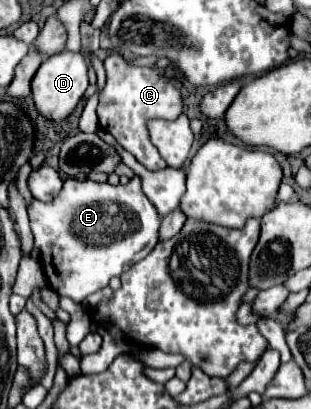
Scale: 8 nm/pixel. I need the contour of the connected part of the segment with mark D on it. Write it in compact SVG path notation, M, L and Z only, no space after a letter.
M61 52L61 54L55 54L55 56L43 60L43 64L39 66L37 74L31 80L31 94L33 94L35 108L43 118L47 118L51 122L63 122L77 108L87 86L89 86L87 64L85 64L83 56L77 52Z

